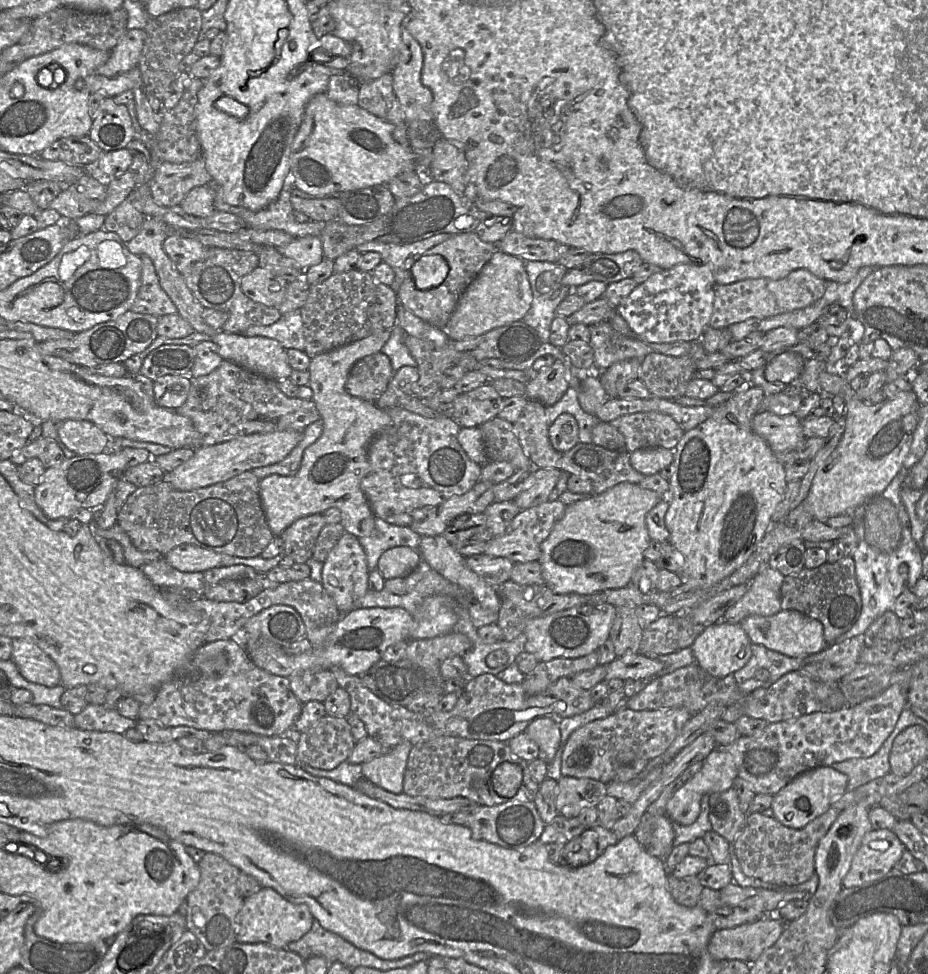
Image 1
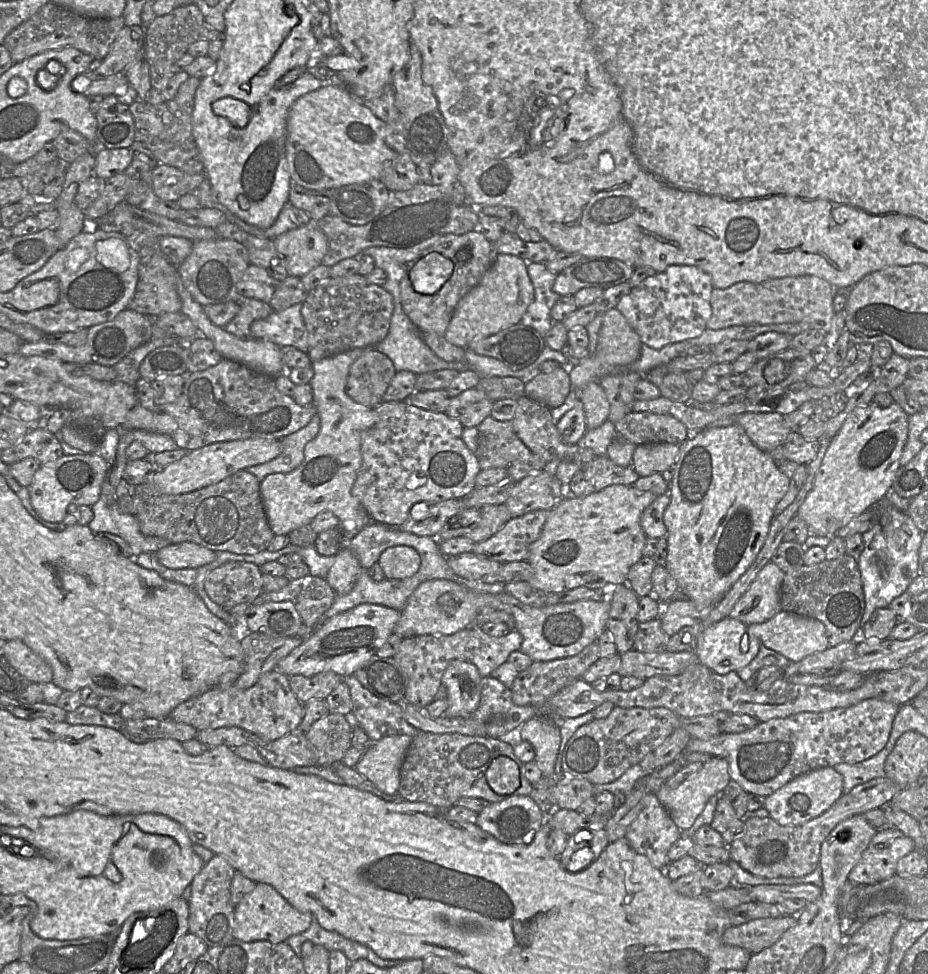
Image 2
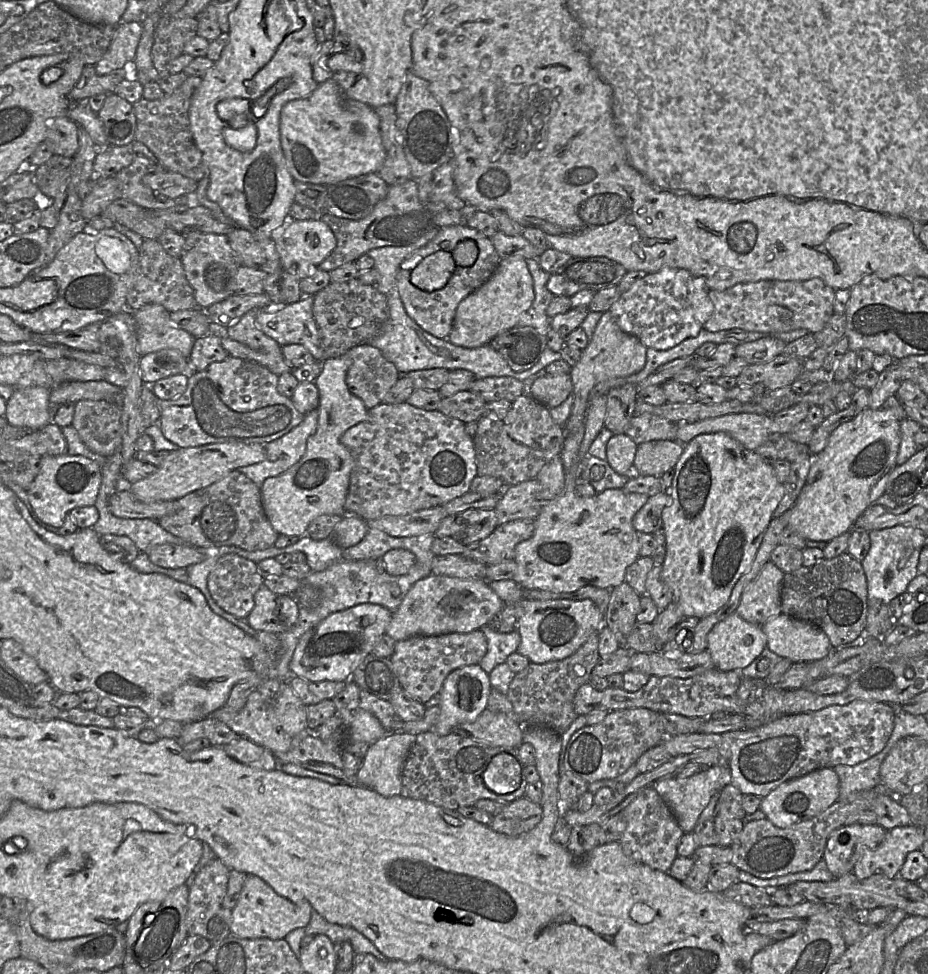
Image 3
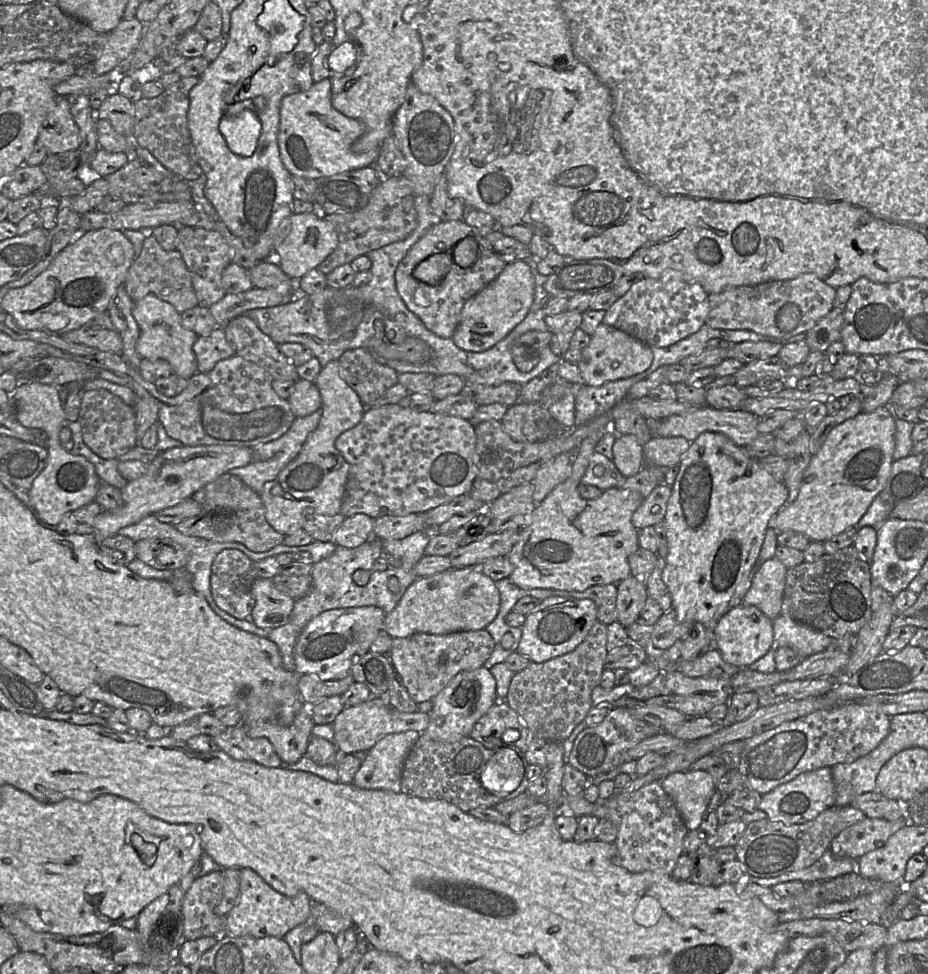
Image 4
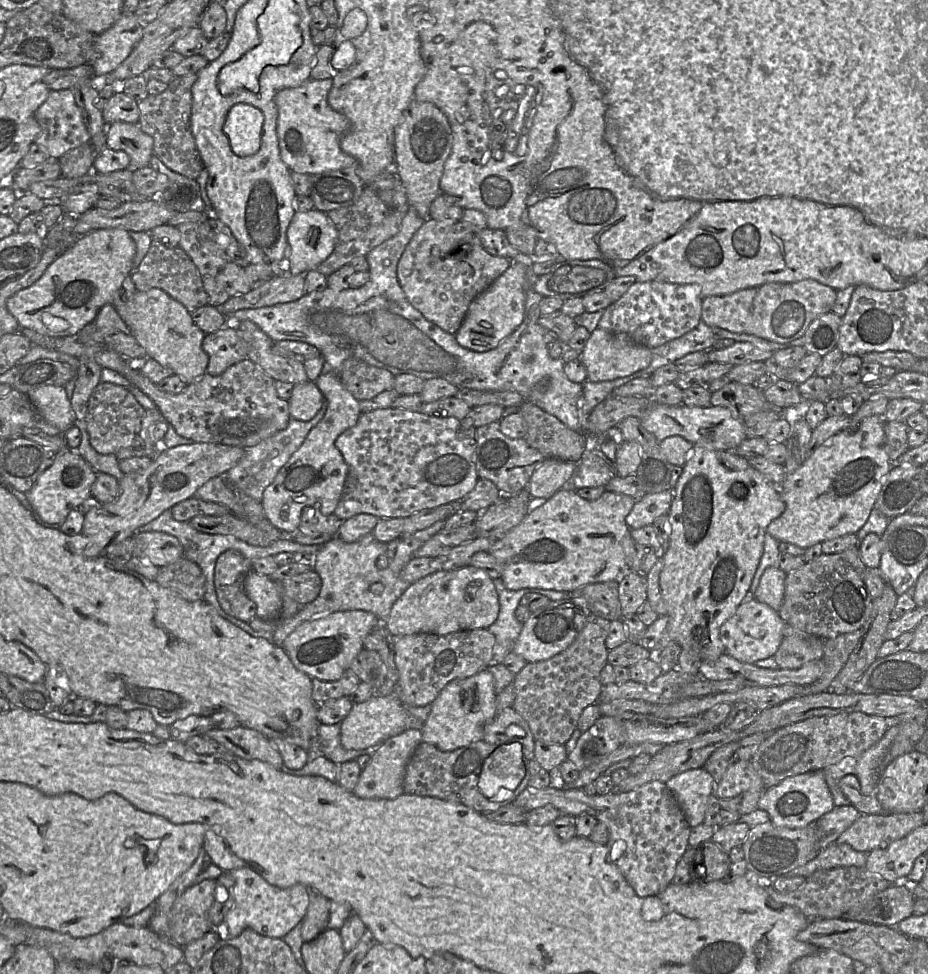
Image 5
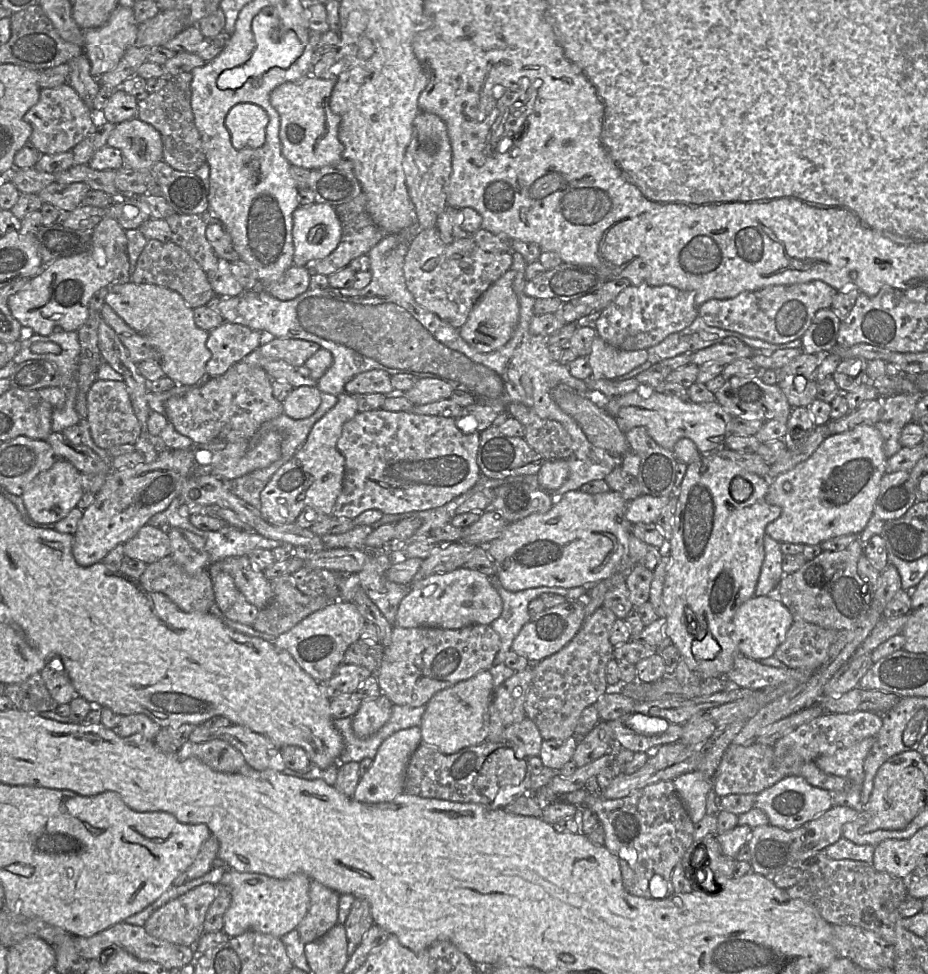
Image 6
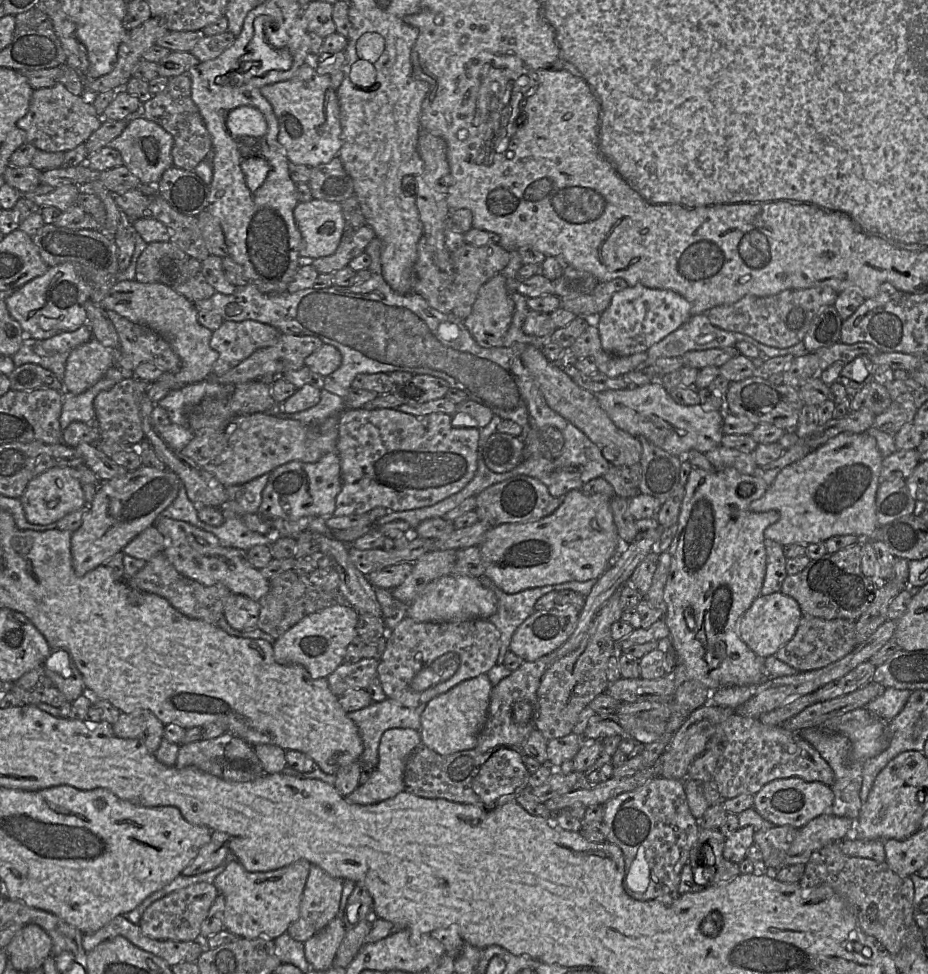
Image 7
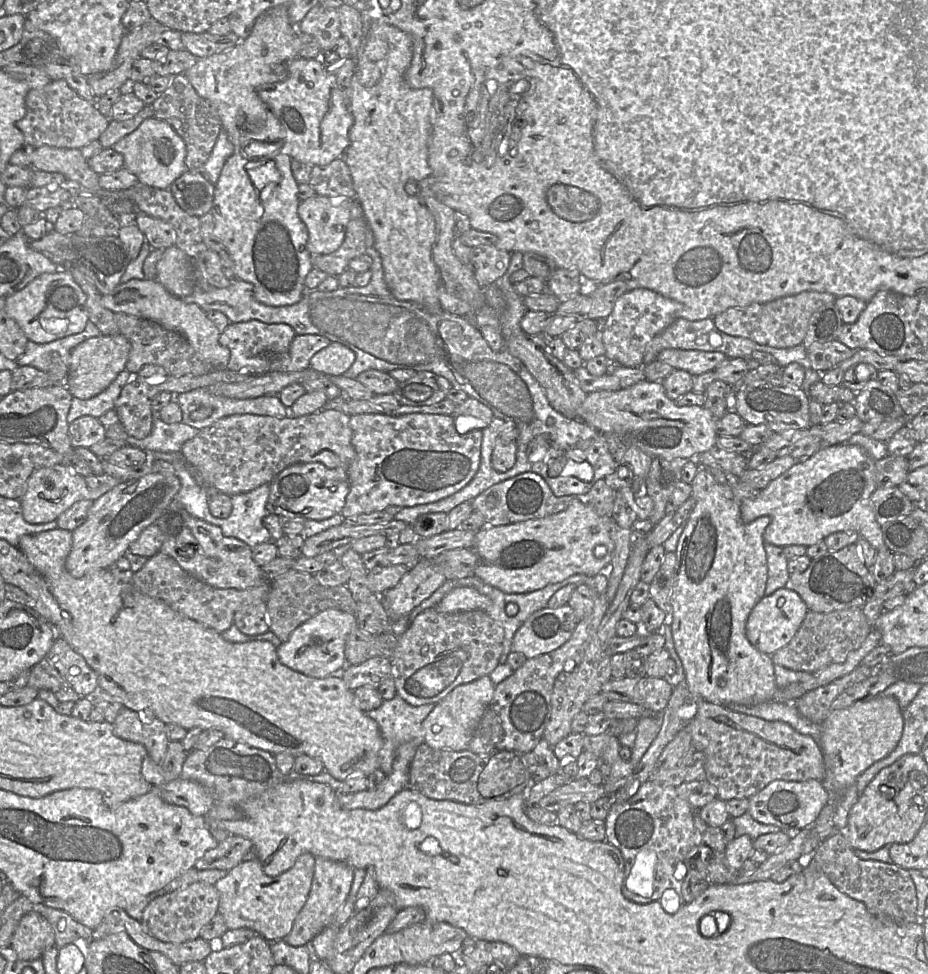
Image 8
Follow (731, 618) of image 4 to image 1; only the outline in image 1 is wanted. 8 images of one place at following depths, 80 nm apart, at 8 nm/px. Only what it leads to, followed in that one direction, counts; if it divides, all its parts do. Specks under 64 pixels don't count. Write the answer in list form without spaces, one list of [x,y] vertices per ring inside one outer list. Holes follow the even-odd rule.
[[[721,620],[705,626],[691,646],[691,650],[699,665],[704,671],[716,677],[725,677],[742,668],[752,655],[752,642],[740,623],[731,624]]]

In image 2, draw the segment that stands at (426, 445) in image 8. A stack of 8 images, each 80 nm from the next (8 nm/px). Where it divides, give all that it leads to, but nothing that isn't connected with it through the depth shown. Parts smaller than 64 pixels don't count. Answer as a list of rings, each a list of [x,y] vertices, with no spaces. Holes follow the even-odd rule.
[[[382,401],[374,408],[378,420],[362,432],[362,465],[351,489],[372,521],[390,527],[403,524],[410,509],[417,503],[431,506],[448,499],[461,499],[476,488],[476,476],[481,468],[476,454],[468,449],[461,436],[462,424],[444,413],[427,411],[406,401]]]

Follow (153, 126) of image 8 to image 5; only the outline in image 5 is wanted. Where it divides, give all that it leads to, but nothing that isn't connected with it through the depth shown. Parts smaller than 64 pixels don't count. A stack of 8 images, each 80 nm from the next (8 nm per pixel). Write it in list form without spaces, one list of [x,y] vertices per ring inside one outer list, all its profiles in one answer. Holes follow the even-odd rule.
[[[115,122],[106,127],[106,146],[124,151],[134,169],[146,167],[153,154],[154,140],[137,123]]]

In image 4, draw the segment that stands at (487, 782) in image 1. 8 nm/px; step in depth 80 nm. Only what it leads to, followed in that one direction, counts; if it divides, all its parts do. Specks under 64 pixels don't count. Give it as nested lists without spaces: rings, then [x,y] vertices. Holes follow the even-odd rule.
[[[421,733],[405,759],[401,792],[425,799],[442,799],[467,813],[475,808],[494,808],[498,803],[480,782],[480,774],[494,753],[495,749],[487,749],[470,737],[443,742]]]

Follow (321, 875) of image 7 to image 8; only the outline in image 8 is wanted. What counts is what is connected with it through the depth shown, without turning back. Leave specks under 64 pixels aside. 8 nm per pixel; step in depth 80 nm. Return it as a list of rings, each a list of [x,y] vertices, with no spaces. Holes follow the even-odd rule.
[[[315,856],[315,870],[310,893],[296,917],[290,933],[284,937],[291,946],[308,945],[324,928],[330,925],[340,906],[346,901],[354,878],[354,869],[346,863]]]

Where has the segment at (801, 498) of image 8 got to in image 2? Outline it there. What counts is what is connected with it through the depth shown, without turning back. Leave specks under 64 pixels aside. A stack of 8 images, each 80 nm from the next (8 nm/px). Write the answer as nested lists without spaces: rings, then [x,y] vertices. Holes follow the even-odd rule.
[[[896,402],[888,407],[870,403],[849,414],[831,439],[812,489],[796,514],[806,522],[810,534],[836,536],[840,528],[885,497],[901,466],[900,458],[908,438],[908,419]]]

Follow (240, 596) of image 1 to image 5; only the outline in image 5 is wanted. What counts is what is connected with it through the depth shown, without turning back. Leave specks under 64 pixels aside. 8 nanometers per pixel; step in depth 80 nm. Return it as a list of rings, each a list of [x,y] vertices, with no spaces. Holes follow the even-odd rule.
[[[236,550],[221,553],[214,570],[219,605],[225,613],[246,623],[256,617],[256,604],[245,592],[245,578],[250,570],[250,561]]]

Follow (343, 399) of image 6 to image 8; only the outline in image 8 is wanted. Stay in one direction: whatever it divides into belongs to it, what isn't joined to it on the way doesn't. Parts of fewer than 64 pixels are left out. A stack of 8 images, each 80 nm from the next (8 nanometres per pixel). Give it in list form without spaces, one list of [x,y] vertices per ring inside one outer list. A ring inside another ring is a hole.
[[[298,463],[282,470],[269,484],[266,510],[269,514],[306,520],[324,520],[342,511],[349,493],[349,480],[343,468],[327,468],[322,463]]]

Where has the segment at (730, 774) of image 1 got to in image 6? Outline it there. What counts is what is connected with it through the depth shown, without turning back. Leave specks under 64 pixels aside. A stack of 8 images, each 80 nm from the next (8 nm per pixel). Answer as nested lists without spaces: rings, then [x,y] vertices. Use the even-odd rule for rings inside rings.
[[[695,770],[675,778],[673,785],[691,821],[698,823],[706,814],[706,798],[713,788],[713,779]]]

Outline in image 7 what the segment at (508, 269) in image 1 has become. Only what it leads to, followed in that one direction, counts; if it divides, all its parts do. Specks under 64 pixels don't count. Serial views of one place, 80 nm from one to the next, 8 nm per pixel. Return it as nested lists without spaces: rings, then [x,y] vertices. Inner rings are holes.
[[[497,274],[480,288],[472,312],[463,322],[478,345],[499,347],[511,324],[514,309],[506,279],[503,274]]]

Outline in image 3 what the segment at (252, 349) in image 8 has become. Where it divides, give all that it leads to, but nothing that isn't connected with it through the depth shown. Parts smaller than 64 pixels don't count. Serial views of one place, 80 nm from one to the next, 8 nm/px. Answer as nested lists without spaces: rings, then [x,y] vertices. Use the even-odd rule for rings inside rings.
[[[207,334],[195,339],[189,357],[189,370],[190,372],[201,372],[210,364],[224,361],[228,357],[229,354],[223,348],[220,337]]]

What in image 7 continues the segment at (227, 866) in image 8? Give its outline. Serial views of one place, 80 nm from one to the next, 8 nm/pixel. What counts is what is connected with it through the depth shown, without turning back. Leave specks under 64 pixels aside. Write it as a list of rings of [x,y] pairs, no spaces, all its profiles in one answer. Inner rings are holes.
[[[212,831],[211,840],[204,845],[196,858],[183,870],[182,875],[193,876],[210,871],[232,858],[229,848],[230,836]]]

